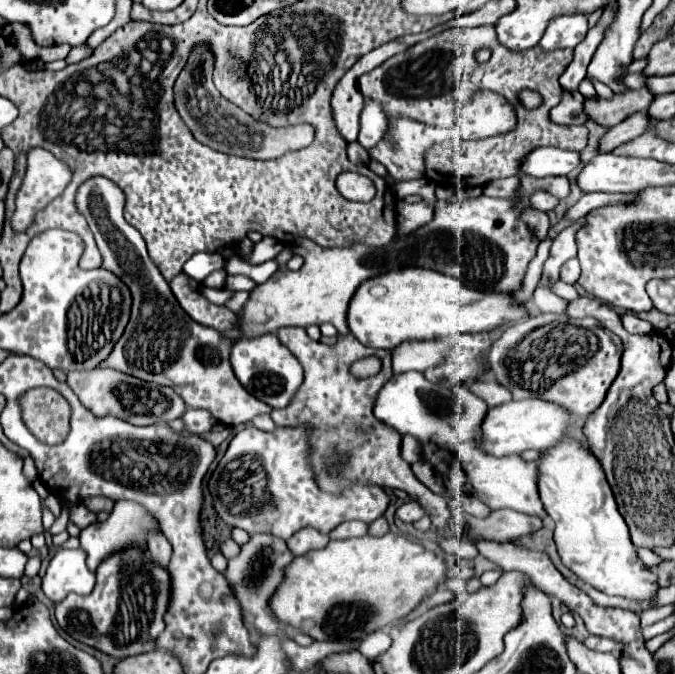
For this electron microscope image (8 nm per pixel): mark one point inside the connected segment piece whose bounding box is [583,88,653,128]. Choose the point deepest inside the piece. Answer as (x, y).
(607, 112)

